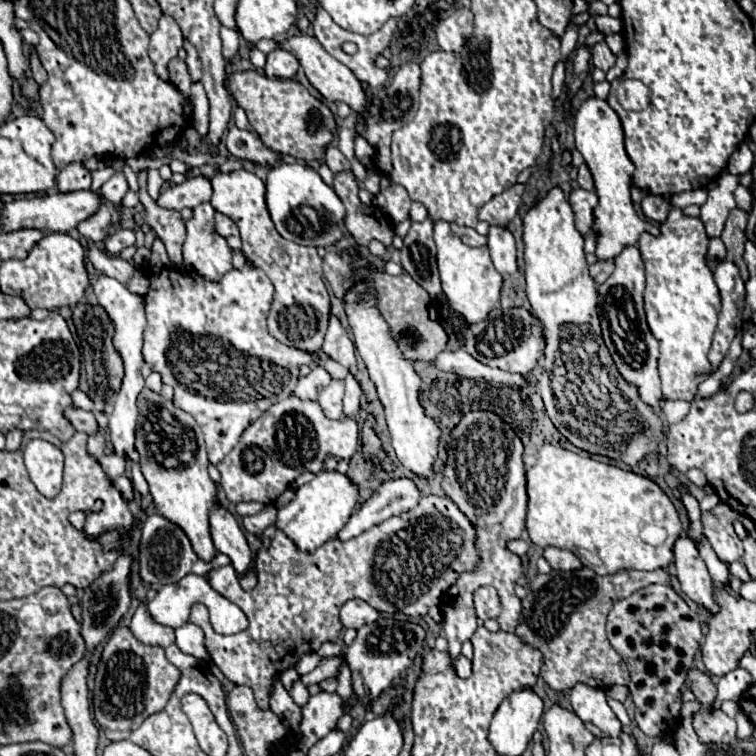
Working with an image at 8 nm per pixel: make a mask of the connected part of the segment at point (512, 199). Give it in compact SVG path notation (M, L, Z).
M514 184L502 194L494 196L480 208L478 218L488 222L490 226L508 226L508 222L516 216L520 206L520 196L524 192L524 184Z

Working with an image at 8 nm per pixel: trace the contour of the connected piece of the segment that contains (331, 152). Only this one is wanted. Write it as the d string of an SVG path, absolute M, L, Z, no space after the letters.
M330 146L330 148L326 150L326 160L324 160L324 162L328 164L328 168L330 168L334 174L338 174L338 172L346 172L346 170L352 170L350 162L344 158L344 154L342 154L336 146Z

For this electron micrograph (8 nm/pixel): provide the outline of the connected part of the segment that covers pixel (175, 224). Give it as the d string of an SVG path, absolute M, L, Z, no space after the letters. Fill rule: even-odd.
M142 170L138 174L138 184L140 184L140 202L142 202L144 212L146 212L146 224L164 242L170 260L174 264L182 264L182 242L184 242L186 226L184 226L180 212L160 208L150 198L150 194L146 192L146 170Z

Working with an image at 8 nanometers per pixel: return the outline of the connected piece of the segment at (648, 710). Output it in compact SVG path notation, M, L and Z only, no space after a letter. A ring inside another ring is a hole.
M650 584L612 606L606 620L606 632L610 644L628 666L628 688L636 704L638 726L648 736L662 736L664 740L672 742L672 734L662 732L660 726L674 726L668 704L680 698L686 672L694 666L694 654L700 648L698 642L702 632L696 612L692 612L670 586Z

